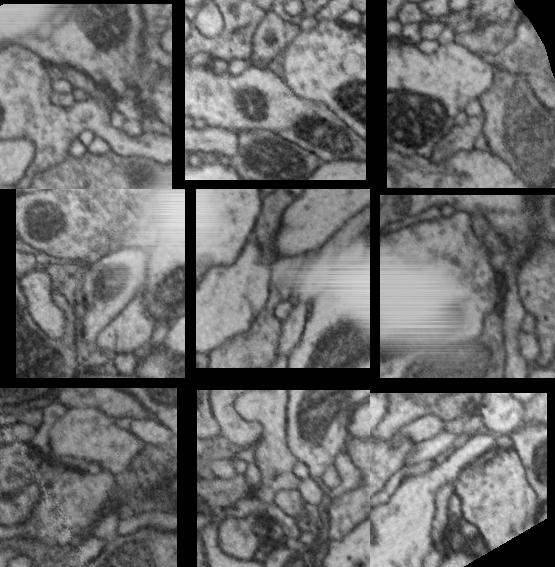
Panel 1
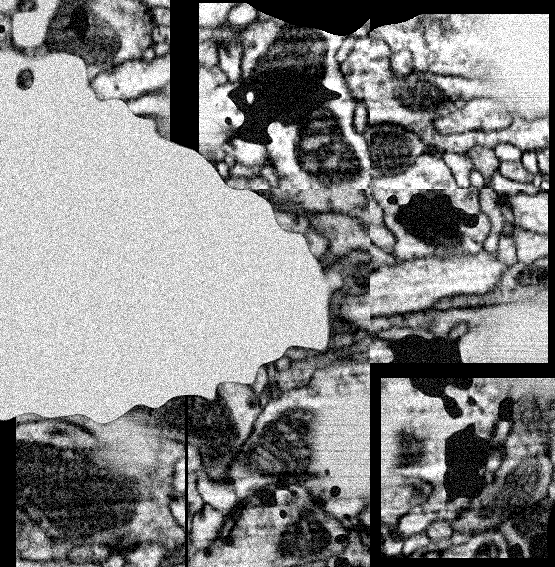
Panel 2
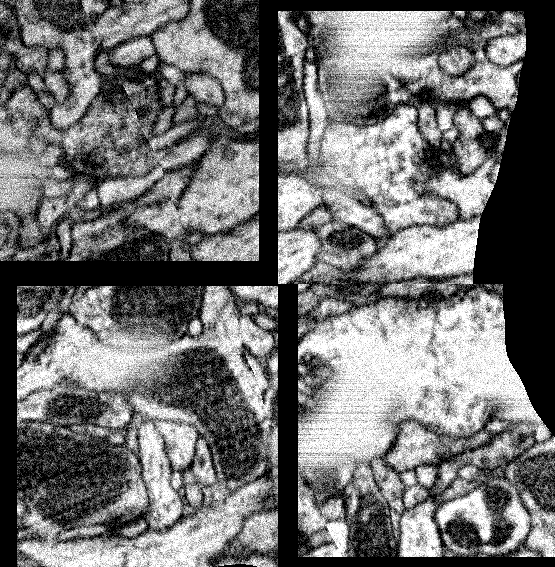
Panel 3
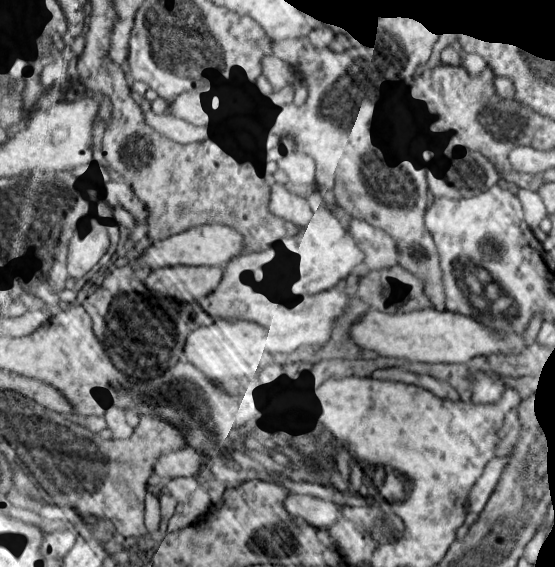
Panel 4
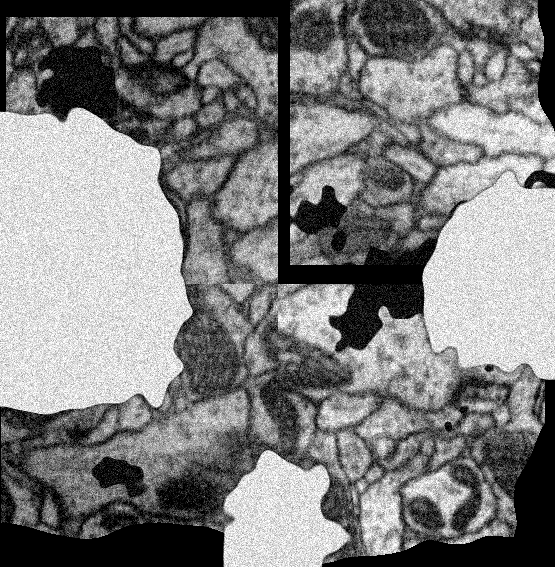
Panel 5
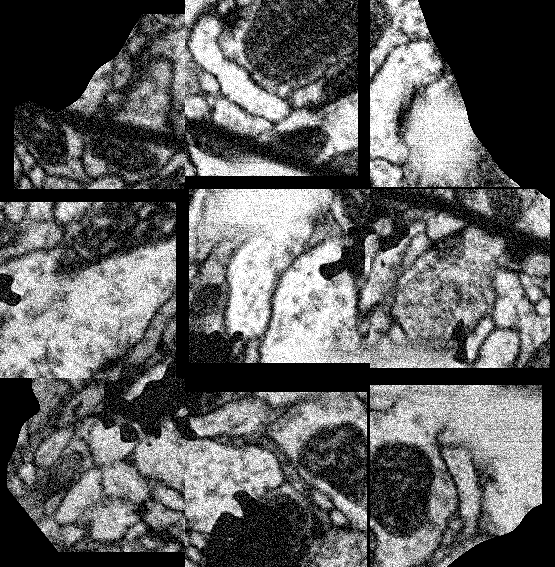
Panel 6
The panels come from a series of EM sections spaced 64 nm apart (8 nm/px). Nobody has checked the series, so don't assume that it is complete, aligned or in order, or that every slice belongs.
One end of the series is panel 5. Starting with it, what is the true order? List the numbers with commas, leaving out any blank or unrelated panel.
5, 3, 6, 2, 4, 1

